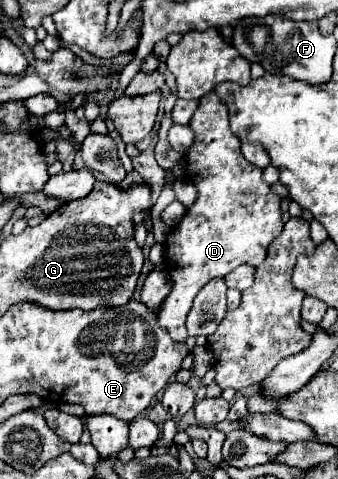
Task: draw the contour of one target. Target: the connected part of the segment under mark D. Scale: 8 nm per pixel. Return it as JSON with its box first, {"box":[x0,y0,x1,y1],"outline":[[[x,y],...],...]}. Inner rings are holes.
{"box":[156,92,284,342],"outline":[[[210,92],[200,100],[190,128],[196,134],[196,142],[184,158],[186,178],[196,186],[198,198],[166,238],[172,290],[156,312],[160,326],[166,328],[176,342],[188,338],[186,316],[202,286],[212,278],[224,278],[240,264],[260,266],[268,246],[284,226],[280,196],[262,180],[262,170],[242,158],[240,140],[232,134],[228,124],[228,110],[216,94]]]}

